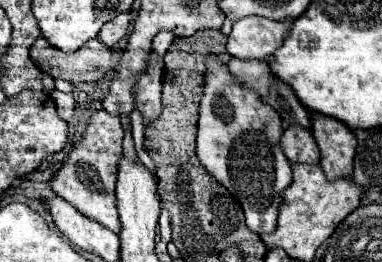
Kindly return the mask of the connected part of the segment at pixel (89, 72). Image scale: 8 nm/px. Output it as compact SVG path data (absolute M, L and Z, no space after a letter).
M38 38L30 48L30 58L42 72L70 84L98 82L106 76L106 72L114 68L112 50L96 38L72 54L60 52L58 48L52 48L44 38Z

